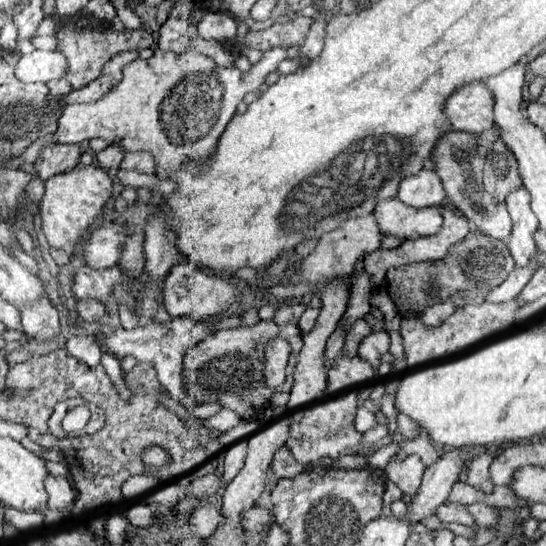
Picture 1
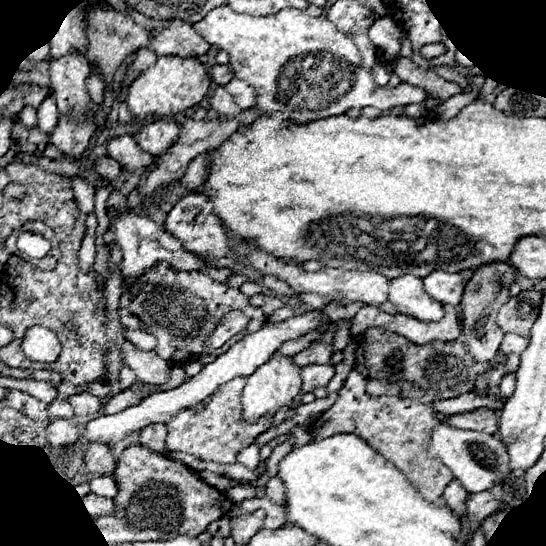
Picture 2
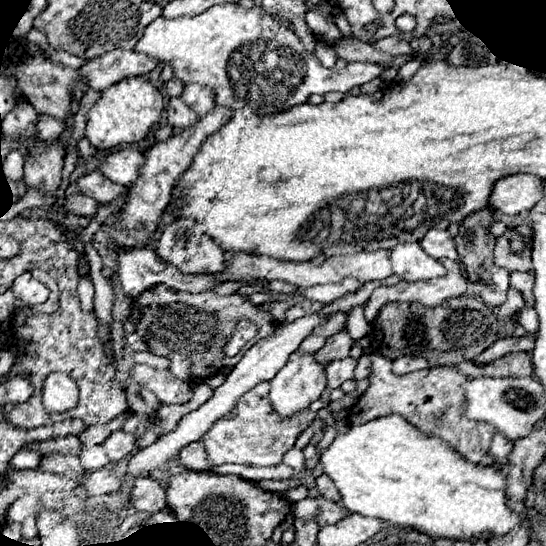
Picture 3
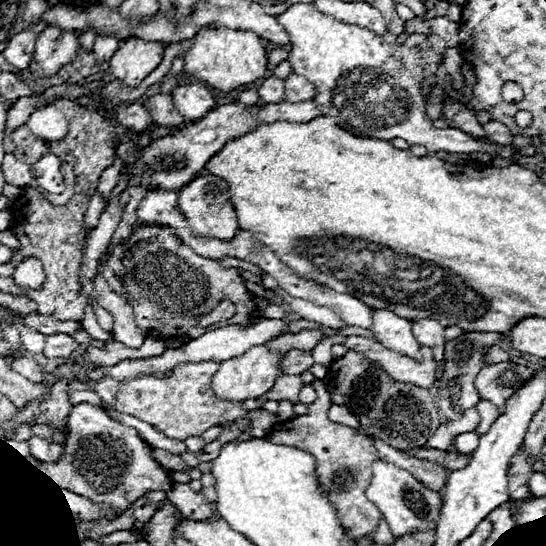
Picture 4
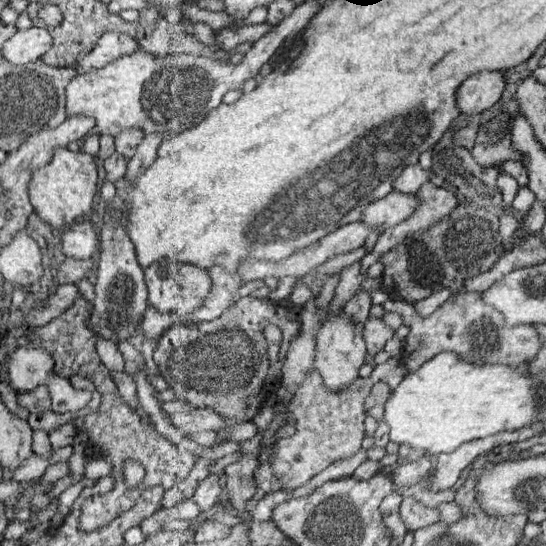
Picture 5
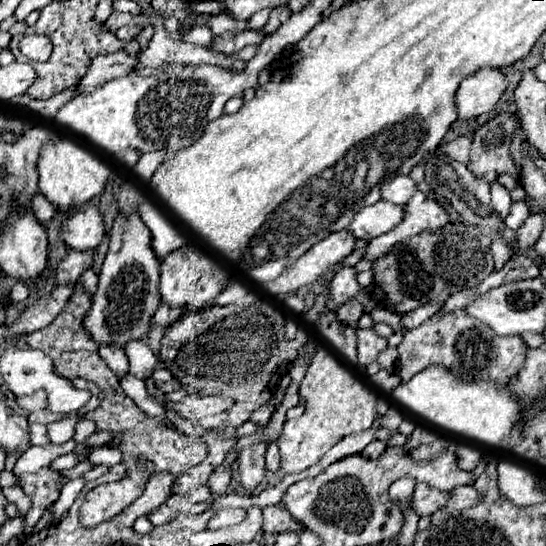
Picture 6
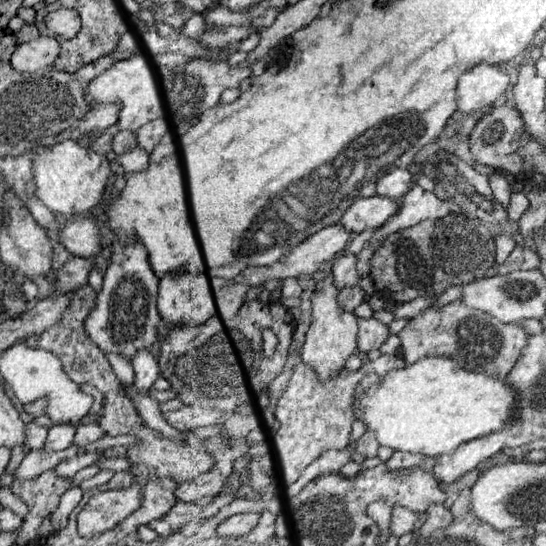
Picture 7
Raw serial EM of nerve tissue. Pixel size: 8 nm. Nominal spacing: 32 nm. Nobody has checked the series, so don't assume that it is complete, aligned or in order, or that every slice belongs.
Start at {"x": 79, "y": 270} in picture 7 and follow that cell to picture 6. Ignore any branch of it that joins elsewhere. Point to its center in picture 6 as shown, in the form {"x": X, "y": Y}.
{"x": 70, "y": 269}

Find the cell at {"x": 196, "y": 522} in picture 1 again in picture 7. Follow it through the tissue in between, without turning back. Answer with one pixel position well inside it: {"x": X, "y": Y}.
{"x": 239, "y": 524}

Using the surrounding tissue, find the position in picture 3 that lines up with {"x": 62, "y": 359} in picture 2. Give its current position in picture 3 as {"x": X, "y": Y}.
{"x": 83, "y": 403}

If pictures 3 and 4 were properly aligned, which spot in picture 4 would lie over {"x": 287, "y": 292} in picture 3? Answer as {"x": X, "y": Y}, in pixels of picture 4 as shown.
{"x": 274, "y": 290}

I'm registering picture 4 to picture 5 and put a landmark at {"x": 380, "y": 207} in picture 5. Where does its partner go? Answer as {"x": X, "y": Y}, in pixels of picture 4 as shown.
{"x": 389, "y": 319}

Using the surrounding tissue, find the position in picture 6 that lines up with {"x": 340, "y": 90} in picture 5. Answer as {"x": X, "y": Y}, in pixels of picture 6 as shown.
{"x": 334, "y": 102}

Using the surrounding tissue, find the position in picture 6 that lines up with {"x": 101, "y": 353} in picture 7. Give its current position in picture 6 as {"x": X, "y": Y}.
{"x": 95, "y": 350}

